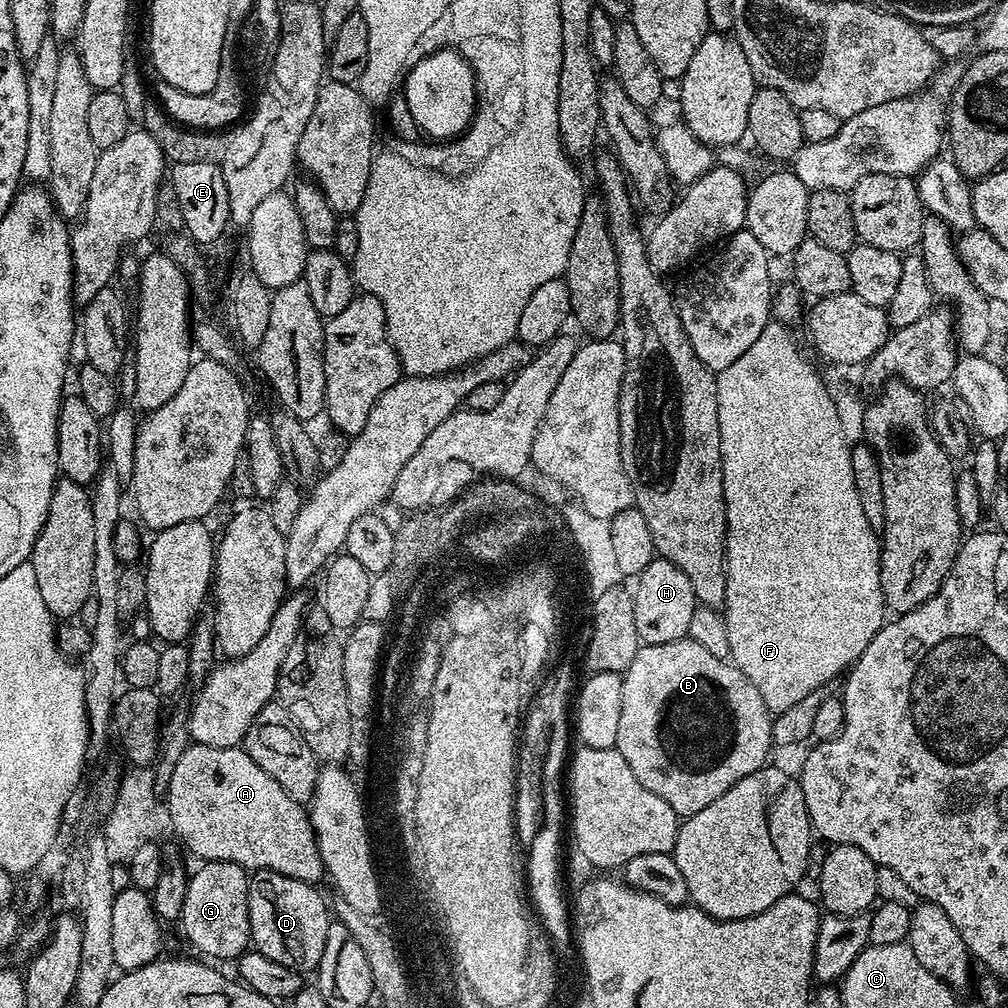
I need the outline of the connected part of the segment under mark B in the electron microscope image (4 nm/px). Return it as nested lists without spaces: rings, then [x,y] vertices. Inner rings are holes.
[[[689,638],[645,644],[622,675],[622,715],[618,718],[615,748],[626,758],[630,770],[634,770],[634,778],[650,794],[658,794],[662,802],[667,802],[677,817],[687,818],[698,814],[698,810],[706,810],[730,786],[769,763],[768,755],[774,751],[773,713],[769,712],[758,686],[727,659],[714,657],[706,647]]]

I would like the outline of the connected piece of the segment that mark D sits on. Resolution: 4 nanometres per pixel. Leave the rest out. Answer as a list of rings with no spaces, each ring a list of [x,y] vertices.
[[[265,868],[253,871],[248,878],[251,947],[301,974],[319,969],[330,923],[330,904],[320,897],[320,890],[315,884]]]

